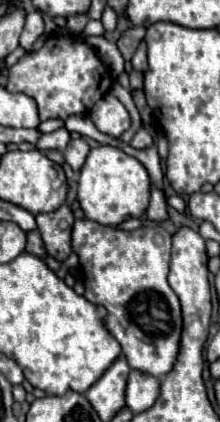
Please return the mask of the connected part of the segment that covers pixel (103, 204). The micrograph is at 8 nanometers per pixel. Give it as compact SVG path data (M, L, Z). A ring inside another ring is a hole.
M99 145L89 151L81 171L79 171L79 191L77 201L89 221L101 225L119 225L125 219L141 217L149 205L151 177L141 161L129 157L117 147Z

